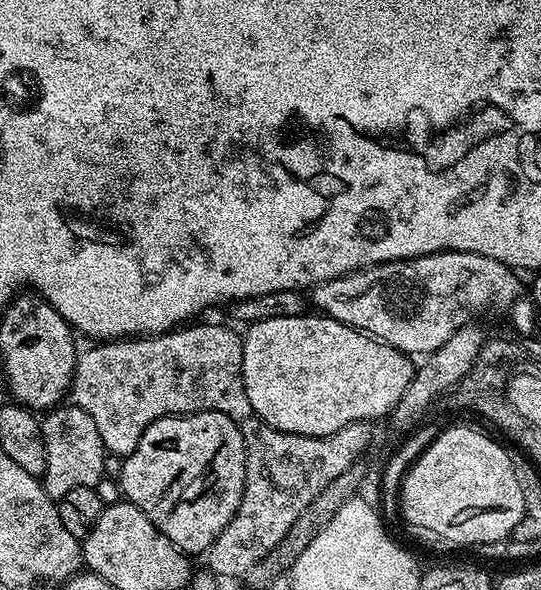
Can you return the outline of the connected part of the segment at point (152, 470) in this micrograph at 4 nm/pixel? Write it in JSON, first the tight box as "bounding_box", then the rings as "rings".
{"bounding_box":[121,412,244,554],"rings":[[[192,412],[152,422],[136,442],[136,450],[121,464],[121,495],[187,554],[210,549],[224,526],[232,522],[244,494],[244,438],[236,422],[223,412]]]}

